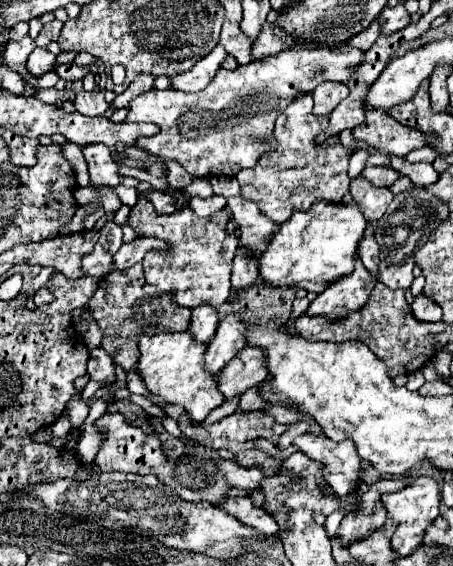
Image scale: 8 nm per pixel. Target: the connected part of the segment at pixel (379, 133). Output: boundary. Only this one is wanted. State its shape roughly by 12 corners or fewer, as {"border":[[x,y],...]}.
{"border":[[369,110],[353,138],[385,154],[407,156],[435,136]]}

